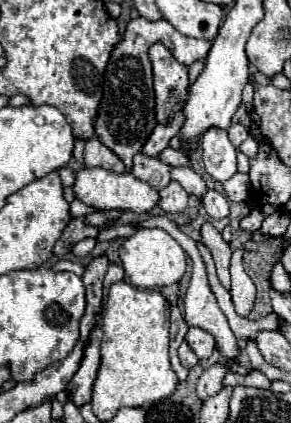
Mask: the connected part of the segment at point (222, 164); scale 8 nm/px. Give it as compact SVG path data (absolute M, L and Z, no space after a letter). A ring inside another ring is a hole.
M218 128L206 130L204 136L202 136L202 148L204 148L202 158L204 158L206 172L214 180L226 182L228 178L232 178L238 172L236 170L236 154L238 154L238 150L228 140L226 130L218 130Z

